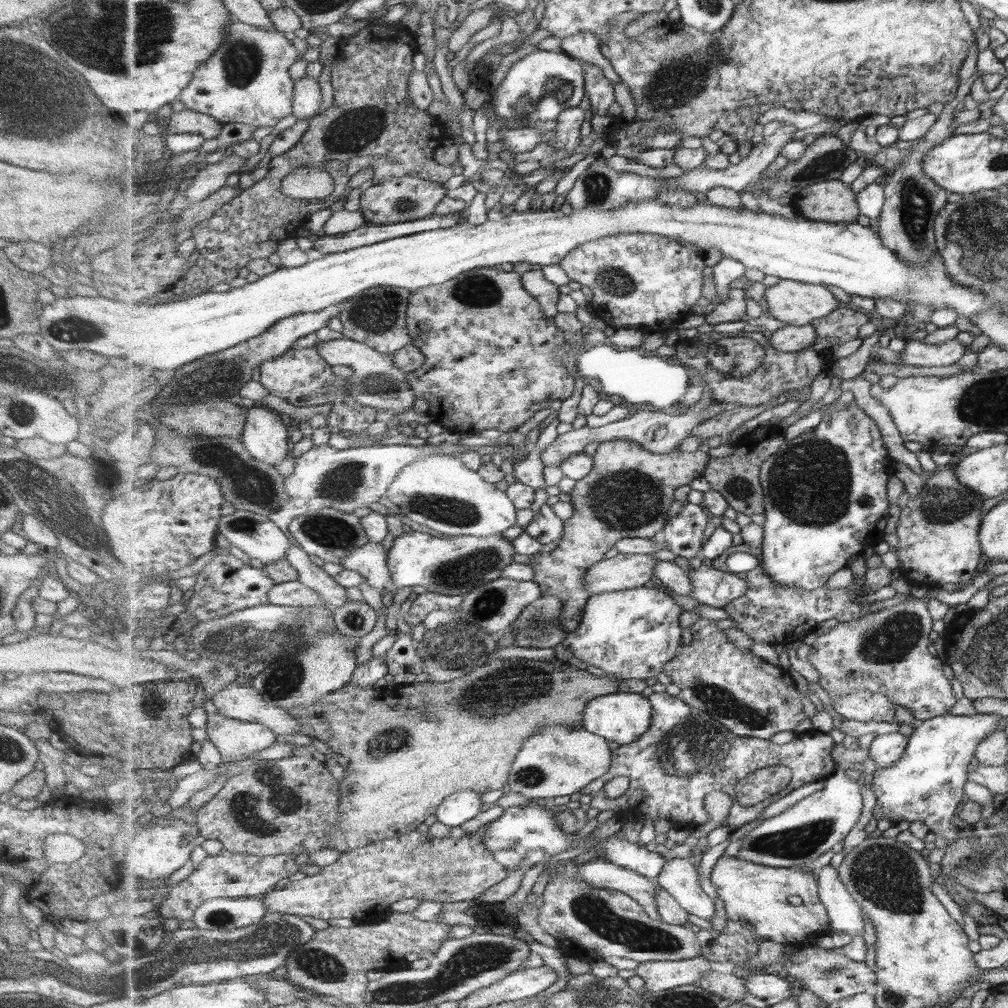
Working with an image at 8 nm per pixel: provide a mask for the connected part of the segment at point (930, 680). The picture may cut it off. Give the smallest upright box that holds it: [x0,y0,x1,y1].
[807,598,957,723]

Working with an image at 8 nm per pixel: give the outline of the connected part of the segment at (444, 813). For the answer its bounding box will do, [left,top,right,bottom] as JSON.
[436,790,483,828]

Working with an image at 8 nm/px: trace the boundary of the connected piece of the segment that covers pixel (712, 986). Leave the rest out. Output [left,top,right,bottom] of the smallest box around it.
[700,971,748,1002]

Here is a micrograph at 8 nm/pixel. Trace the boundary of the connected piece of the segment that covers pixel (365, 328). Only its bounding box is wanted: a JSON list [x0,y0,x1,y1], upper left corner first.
[338,286,415,356]

